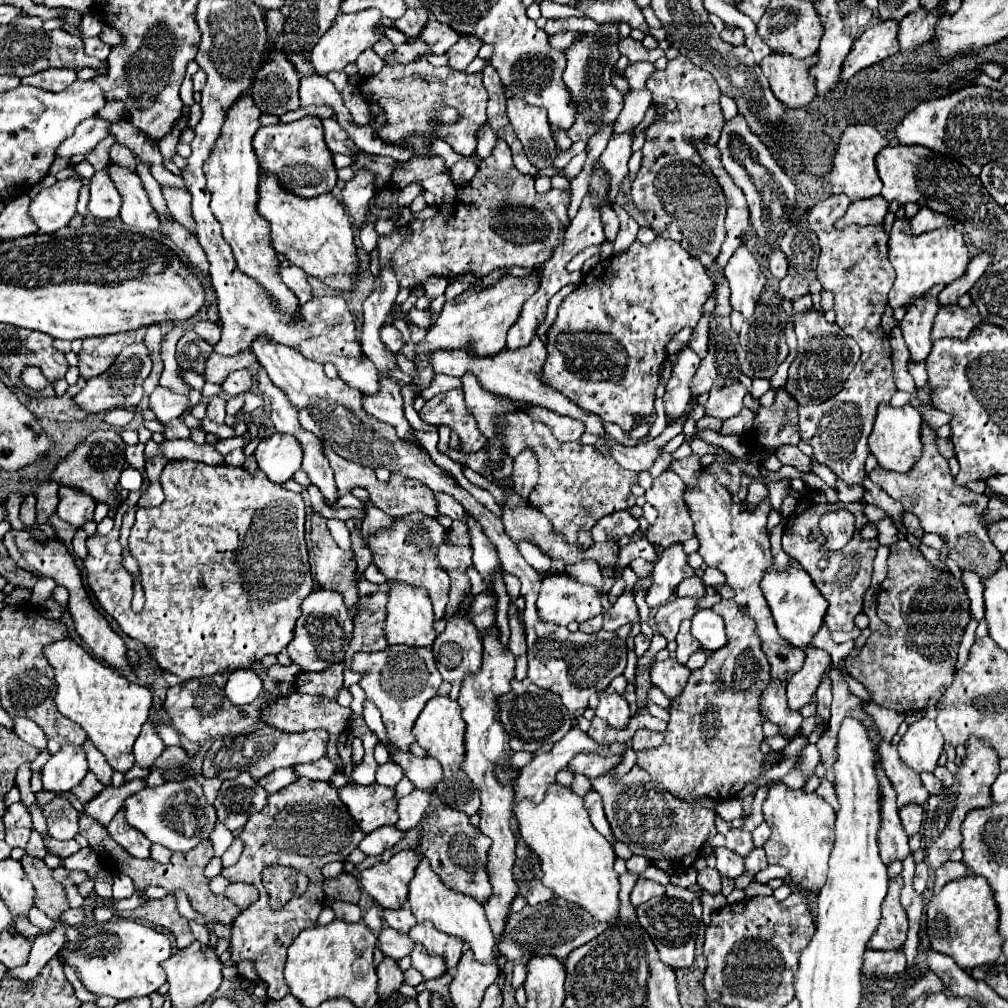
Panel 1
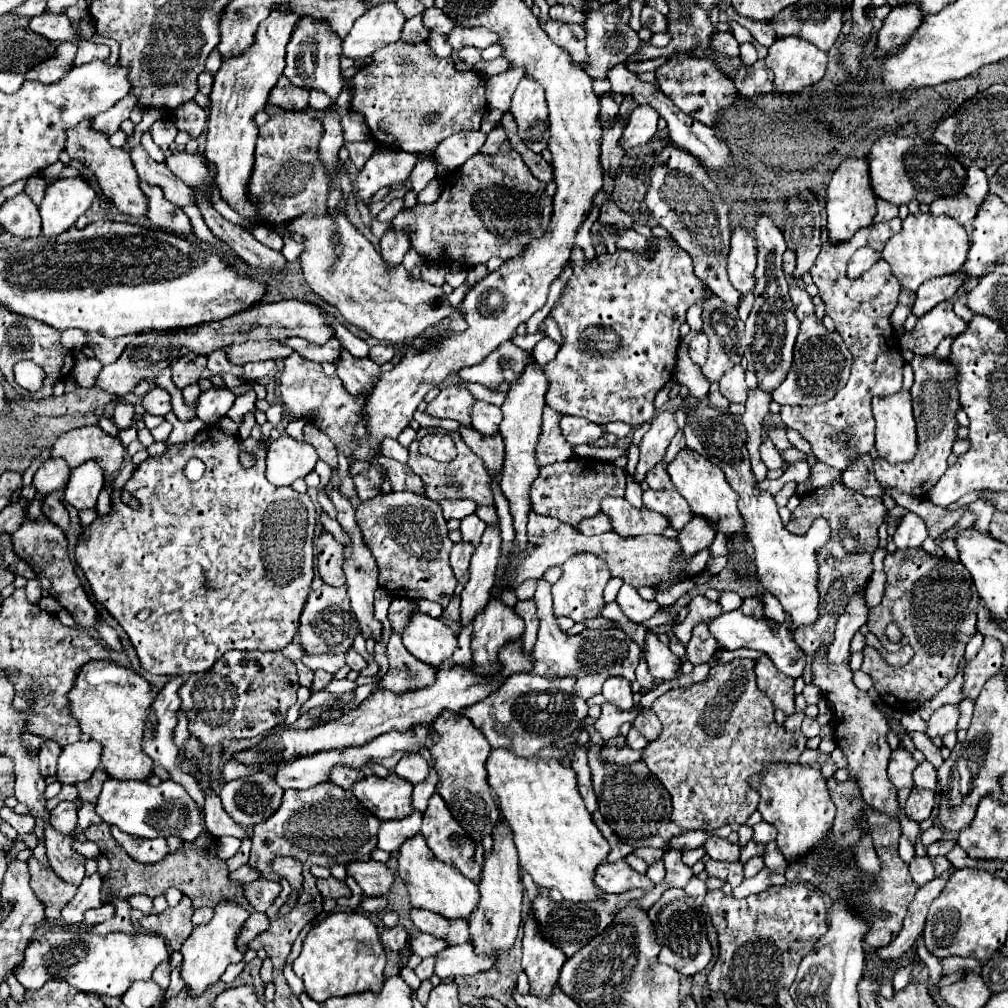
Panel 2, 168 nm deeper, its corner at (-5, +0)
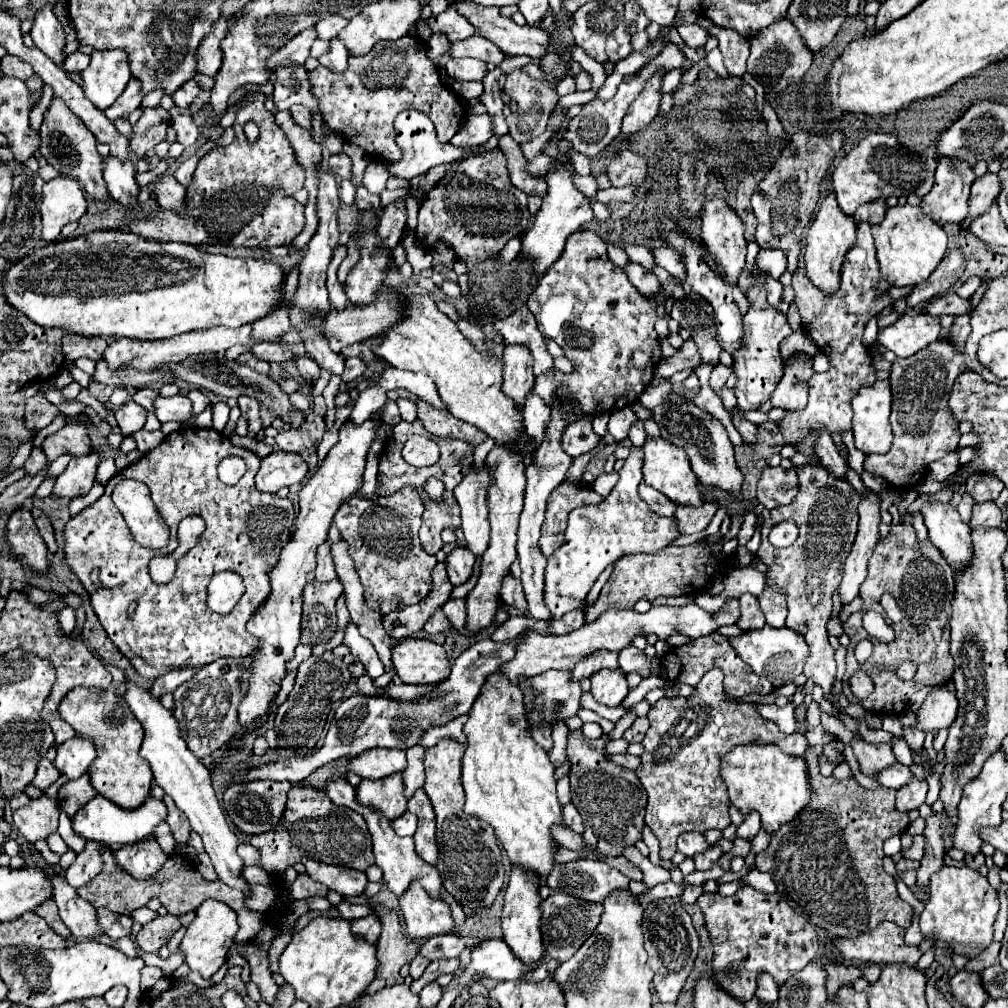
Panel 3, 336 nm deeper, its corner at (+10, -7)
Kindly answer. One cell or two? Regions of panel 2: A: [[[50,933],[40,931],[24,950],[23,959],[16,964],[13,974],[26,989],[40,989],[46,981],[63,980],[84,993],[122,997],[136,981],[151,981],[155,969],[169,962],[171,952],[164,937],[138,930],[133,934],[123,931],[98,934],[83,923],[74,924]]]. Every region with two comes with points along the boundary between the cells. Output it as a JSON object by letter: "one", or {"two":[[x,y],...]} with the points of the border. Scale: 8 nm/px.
{"A":"one"}

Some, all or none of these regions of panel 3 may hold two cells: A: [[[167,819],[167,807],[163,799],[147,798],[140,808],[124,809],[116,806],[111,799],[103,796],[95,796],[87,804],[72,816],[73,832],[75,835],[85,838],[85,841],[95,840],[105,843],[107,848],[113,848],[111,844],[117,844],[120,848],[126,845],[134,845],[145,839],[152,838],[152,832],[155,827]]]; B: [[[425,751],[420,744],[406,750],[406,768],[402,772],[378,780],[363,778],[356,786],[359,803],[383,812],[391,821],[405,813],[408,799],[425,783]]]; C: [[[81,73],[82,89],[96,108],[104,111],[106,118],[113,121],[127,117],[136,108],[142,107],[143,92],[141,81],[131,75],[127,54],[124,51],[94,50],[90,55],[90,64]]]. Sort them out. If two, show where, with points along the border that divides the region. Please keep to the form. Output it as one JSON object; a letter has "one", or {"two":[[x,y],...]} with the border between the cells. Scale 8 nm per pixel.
{"A":"one","B":{"two":[[402,772],[403,792],[407,799]]},"C":{"two":[[131,76],[122,92],[103,110]]}}

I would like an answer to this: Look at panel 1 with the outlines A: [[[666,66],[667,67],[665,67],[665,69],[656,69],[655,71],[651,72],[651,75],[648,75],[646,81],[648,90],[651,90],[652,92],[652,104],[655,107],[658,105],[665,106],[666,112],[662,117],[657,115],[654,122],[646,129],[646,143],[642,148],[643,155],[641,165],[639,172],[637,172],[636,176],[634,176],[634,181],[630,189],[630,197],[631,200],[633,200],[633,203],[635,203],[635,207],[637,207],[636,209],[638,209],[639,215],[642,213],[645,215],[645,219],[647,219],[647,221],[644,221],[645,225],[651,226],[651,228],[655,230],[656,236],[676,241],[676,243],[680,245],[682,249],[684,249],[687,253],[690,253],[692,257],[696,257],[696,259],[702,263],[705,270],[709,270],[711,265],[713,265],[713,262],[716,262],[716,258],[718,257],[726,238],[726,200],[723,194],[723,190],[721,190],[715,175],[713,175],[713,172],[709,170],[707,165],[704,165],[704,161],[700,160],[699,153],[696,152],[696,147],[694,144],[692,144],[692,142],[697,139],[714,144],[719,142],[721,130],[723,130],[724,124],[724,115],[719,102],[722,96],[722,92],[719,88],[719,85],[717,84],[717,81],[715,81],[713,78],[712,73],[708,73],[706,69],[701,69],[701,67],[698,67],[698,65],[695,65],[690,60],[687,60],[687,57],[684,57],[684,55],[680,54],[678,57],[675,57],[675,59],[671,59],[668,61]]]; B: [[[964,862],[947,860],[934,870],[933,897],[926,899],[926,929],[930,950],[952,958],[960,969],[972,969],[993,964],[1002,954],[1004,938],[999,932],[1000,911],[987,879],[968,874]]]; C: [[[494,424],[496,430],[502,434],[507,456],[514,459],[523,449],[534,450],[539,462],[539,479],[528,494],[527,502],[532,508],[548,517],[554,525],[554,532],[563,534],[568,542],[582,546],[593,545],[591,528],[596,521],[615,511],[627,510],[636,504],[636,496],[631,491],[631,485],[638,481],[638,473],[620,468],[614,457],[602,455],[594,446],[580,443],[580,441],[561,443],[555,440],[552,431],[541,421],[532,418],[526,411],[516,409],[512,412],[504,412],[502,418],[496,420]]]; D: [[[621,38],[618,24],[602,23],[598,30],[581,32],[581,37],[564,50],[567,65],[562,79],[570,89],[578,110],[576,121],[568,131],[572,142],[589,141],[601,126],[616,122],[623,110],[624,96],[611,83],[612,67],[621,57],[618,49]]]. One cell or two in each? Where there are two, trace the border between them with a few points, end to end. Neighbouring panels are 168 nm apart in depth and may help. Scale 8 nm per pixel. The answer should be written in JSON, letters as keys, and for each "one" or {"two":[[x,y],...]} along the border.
{"A":"one","B":{"two":[[967,873],[960,878],[949,880],[934,894]]},"C":"one","D":"one"}

